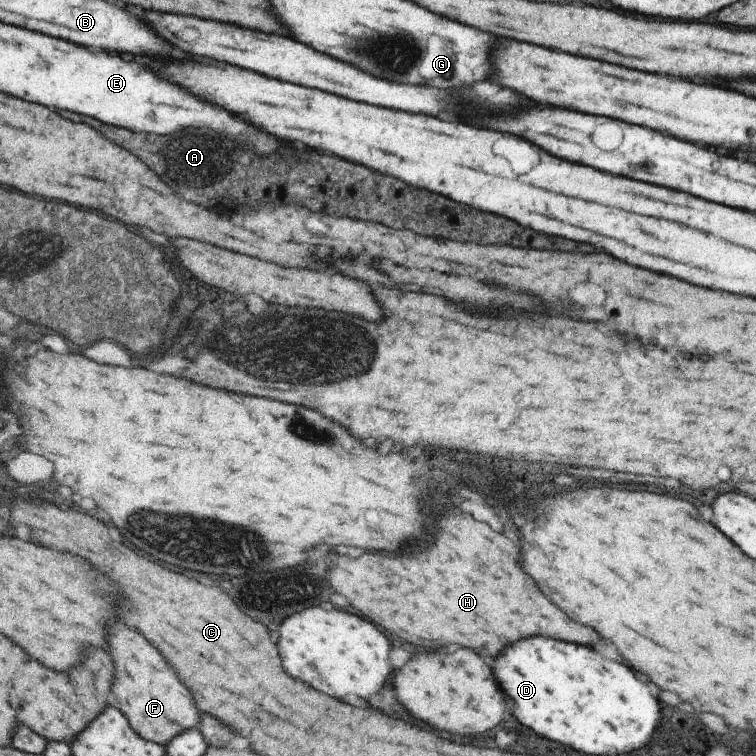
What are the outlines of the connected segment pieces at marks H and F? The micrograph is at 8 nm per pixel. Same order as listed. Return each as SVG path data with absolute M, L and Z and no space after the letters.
M457 508L445 510L435 524L435 538L431 538L423 548L401 554L403 556L375 552L373 556L373 552L363 552L359 560L333 554L331 560L335 566L329 572L327 582L337 594L349 600L353 610L411 646L437 650L447 644L457 644L475 650L479 656L495 658L503 648L527 636L549 636L553 640L567 640L581 646L591 646L599 640L591 628L565 618L565 614L541 594L531 576L521 570L519 550L505 536L495 534L487 524L475 522Z
M117 624L113 626L107 644L111 644L111 648L105 652L115 670L111 682L111 701L117 704L119 712L125 716L131 730L139 734L139 738L165 746L177 734L198 726L200 710L195 708L191 692L177 678L165 658L139 632Z

